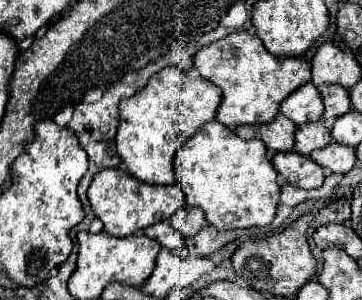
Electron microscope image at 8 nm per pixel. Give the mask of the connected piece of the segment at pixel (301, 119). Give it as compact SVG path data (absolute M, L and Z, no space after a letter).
M309 82L287 96L281 104L281 112L295 124L317 122L323 118L323 102L319 90Z

